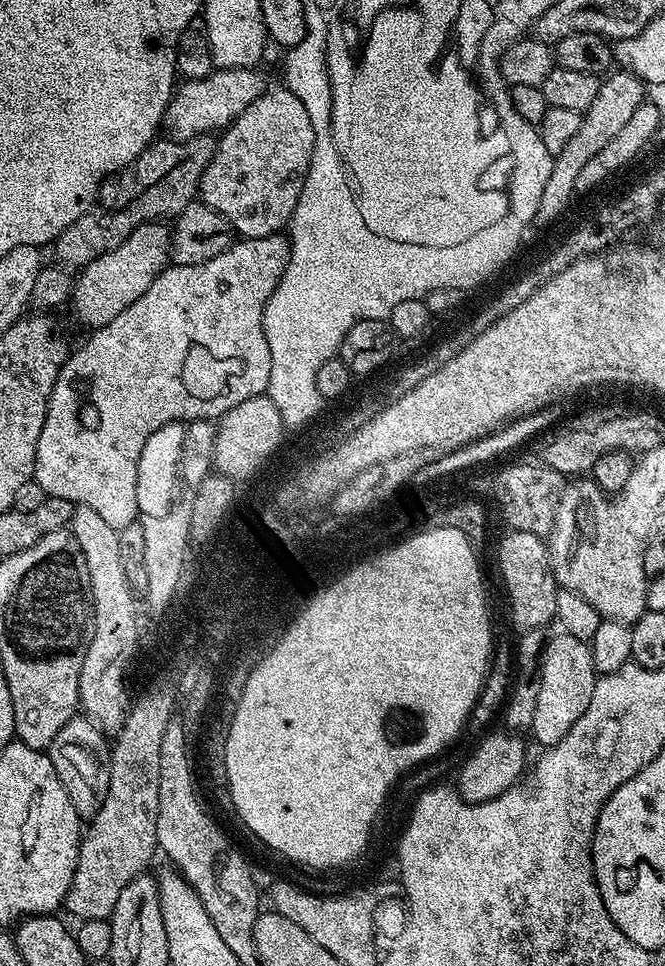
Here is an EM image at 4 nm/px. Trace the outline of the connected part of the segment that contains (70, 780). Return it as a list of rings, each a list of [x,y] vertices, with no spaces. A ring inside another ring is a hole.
[[[77,714],[58,730],[55,738],[48,743],[47,753],[74,810],[81,821],[92,820],[102,806],[105,794],[108,793],[108,762],[110,744],[105,733],[95,722],[83,714]]]

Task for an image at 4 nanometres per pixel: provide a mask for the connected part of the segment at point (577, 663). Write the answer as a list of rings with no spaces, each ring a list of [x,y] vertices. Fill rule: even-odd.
[[[559,634],[543,645],[542,655],[538,660],[538,700],[534,702],[534,716],[530,735],[543,746],[557,744],[586,714],[598,673],[594,666],[592,649],[587,643],[567,634]]]

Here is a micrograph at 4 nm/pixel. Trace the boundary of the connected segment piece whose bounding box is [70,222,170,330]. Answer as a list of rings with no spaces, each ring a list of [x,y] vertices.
[[[153,222],[138,226],[126,242],[114,246],[106,254],[94,258],[94,262],[85,264],[79,269],[75,277],[72,294],[70,297],[70,309],[76,315],[76,320],[80,324],[85,324],[88,330],[95,330],[106,326],[126,306],[138,302],[146,290],[150,290],[150,282],[158,278],[158,274],[163,272],[170,264],[170,228],[167,223]]]

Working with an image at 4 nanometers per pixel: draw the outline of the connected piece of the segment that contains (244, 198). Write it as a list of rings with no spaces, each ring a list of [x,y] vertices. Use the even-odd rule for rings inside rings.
[[[275,88],[250,102],[244,113],[223,129],[216,152],[202,174],[198,189],[199,199],[224,217],[237,237],[250,240],[275,236],[289,227],[294,206],[298,206],[298,194],[302,194],[310,154],[314,150],[314,128],[310,126],[310,114],[306,114],[306,106],[302,106],[302,102],[298,102],[298,98],[294,98],[287,88]]]

